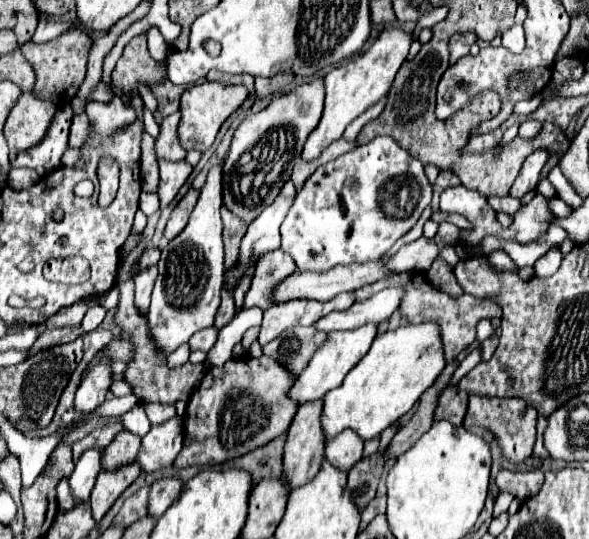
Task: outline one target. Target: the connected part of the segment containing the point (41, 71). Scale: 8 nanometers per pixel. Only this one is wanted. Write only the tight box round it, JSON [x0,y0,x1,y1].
[20,28,93,106]

